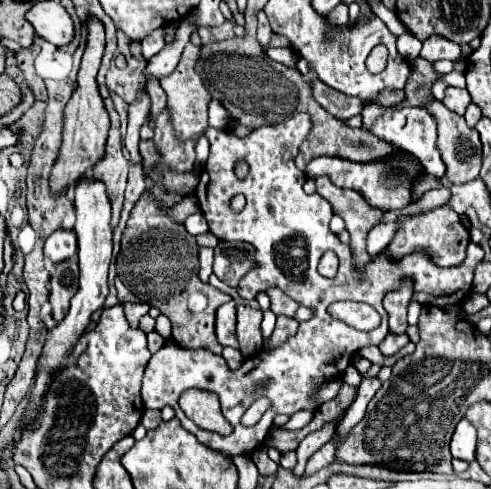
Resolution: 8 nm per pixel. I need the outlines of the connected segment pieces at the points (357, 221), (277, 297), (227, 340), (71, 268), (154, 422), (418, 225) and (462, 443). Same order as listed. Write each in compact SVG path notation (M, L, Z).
M317 177L315 185L317 193L331 203L333 213L343 217L345 229L351 235L351 247L357 255L357 263L367 263L369 255L365 253L365 237L369 229L381 223L385 211L371 209L369 203L357 191L335 187L329 177Z
M271 287L271 289L267 289L267 295L269 295L269 299L271 299L271 311L273 311L275 315L295 317L295 311L299 309L299 305L297 305L291 297L287 297L281 289Z
M229 301L217 309L215 331L217 331L217 339L223 347L239 349L237 337L235 337L235 307L237 307L235 301Z
M69 259L63 261L55 267L55 273L51 275L51 297L49 303L53 307L53 319L59 323L67 309L69 309L69 301L71 297L77 293L77 277L79 277L79 269L77 269L77 259Z
M145 409L143 419L141 419L141 425L145 429L155 429L159 423L161 423L161 413L159 411L151 411L151 409Z
M435 207L433 213L429 211L419 217L401 217L401 227L385 251L395 259L405 257L415 251L423 251L439 267L457 267L467 257L469 241L471 241L471 235L469 235L469 229L465 229L465 225L461 223L461 217L455 211L451 211L449 207L445 209Z
M461 419L453 433L451 453L455 459L463 459L467 463L475 459L475 427L467 419Z

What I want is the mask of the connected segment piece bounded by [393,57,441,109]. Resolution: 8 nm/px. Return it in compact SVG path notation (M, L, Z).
M417 57L413 63L413 73L411 79L405 87L405 101L393 105L395 109L403 109L403 107L425 107L429 101L433 101L431 95L431 87L435 81L439 81L439 73L435 71L431 61L425 61L421 57Z

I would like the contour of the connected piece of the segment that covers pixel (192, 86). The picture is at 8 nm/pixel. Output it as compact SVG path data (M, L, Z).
M193 43L185 45L183 49L183 57L177 65L177 69L167 75L167 77L161 77L159 83L163 87L163 91L167 93L167 103L171 107L171 121L173 121L173 127L175 131L179 133L181 139L189 139L189 137L195 137L199 135L205 127L207 127L207 105L211 101L211 93L205 89L199 73L195 71L195 65L201 57L201 49L195 47Z

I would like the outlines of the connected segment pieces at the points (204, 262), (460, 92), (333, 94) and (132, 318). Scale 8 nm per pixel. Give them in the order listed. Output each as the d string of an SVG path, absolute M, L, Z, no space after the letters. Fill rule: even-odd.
M201 247L199 249L199 261L201 261L199 277L201 277L201 281L207 281L209 275L211 275L211 267L213 267L213 249Z
M449 87L445 93L445 105L457 113L457 115L465 115L465 109L469 107L471 97L467 93L467 89L457 89L457 87Z
M315 79L313 81L313 97L331 113L331 115L335 115L335 117L339 117L339 119L349 119L349 117L353 117L361 113L361 109L365 107L365 101L361 101L361 99L357 99L357 97L353 97L353 105L349 105L349 99L347 99L347 95L343 95L343 93L337 93L335 89L329 89L325 83L321 83L319 79Z
M125 303L123 307L125 307L127 321L129 321L129 325L133 325L133 327L137 327L137 325L139 325L139 317L147 315L149 309L151 309L149 303Z

